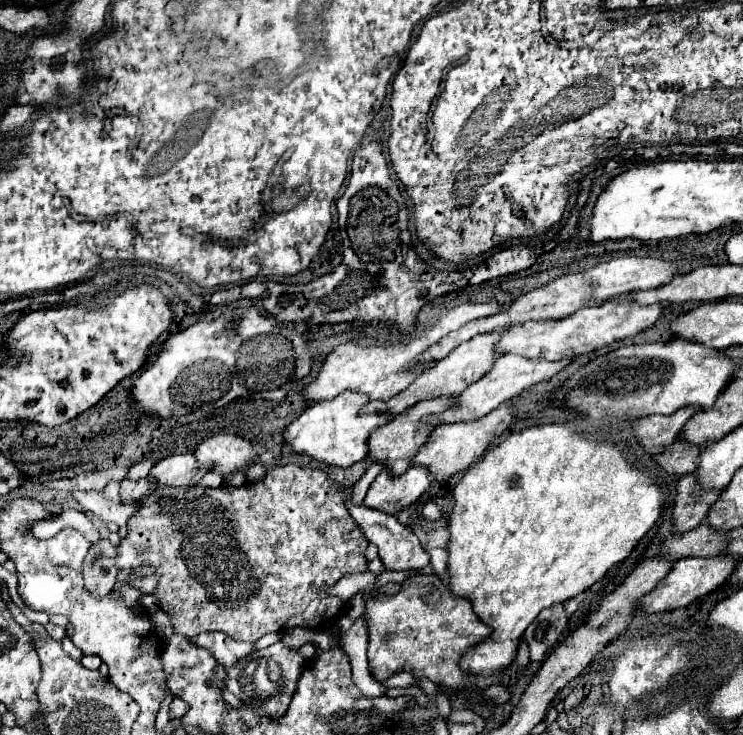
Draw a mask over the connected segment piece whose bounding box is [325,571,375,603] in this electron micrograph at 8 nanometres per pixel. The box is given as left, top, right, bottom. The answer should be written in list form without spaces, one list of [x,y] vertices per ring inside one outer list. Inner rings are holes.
[[[363,571],[363,573],[353,573],[353,575],[345,575],[339,579],[339,583],[331,589],[325,591],[325,595],[329,597],[339,597],[341,601],[349,601],[355,593],[359,593],[361,589],[365,589],[367,585],[375,583],[375,573],[371,571]]]

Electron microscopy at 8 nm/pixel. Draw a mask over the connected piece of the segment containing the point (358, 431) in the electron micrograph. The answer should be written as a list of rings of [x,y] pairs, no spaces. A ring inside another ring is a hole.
[[[343,391],[331,401],[319,401],[309,405],[293,423],[283,429],[285,445],[291,449],[291,453],[299,453],[333,467],[349,467],[357,461],[363,461],[369,449],[367,437],[373,429],[385,425],[391,419],[389,415],[361,415],[359,409],[367,401],[369,399],[363,393]]]

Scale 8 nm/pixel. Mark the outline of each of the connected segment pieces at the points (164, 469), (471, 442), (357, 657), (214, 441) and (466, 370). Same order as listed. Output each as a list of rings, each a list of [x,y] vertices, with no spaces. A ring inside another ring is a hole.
[[[183,453],[161,459],[153,465],[147,479],[159,487],[191,487],[197,485],[205,473],[207,469],[195,469],[195,457],[191,453]]]
[[[503,403],[501,407],[491,411],[489,415],[481,417],[479,421],[441,423],[431,431],[427,443],[419,449],[419,453],[415,455],[415,459],[411,463],[413,465],[425,465],[425,469],[429,473],[433,473],[433,477],[437,481],[447,481],[453,475],[469,469],[493,443],[497,443],[497,439],[501,439],[505,435],[509,423],[511,423],[511,407],[509,407],[509,403]]]
[[[361,615],[349,631],[339,633],[335,639],[339,643],[339,647],[351,657],[351,673],[353,673],[353,681],[359,687],[359,691],[365,697],[381,697],[387,693],[387,687],[383,683],[377,683],[373,679],[373,675],[369,673],[367,667],[367,623],[365,617]]]
[[[217,435],[207,441],[203,441],[197,451],[197,467],[209,465],[213,473],[227,475],[235,469],[247,467],[247,477],[251,483],[259,483],[265,477],[265,467],[255,465],[255,449],[251,441],[241,439],[237,435]]]
[[[499,331],[495,333],[485,333],[479,337],[473,337],[467,343],[461,343],[459,347],[455,347],[445,359],[437,361],[433,367],[425,369],[405,391],[397,393],[395,397],[391,397],[389,401],[369,401],[363,407],[363,413],[389,413],[389,415],[399,415],[403,413],[407,407],[415,405],[421,399],[433,399],[433,397],[457,397],[461,395],[471,383],[479,381],[493,365],[497,353],[495,353],[495,341],[499,339]]]

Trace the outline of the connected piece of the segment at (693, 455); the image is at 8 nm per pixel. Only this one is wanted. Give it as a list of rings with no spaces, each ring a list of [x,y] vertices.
[[[675,441],[663,453],[655,455],[653,461],[671,475],[689,475],[697,467],[699,453],[701,453],[699,447],[691,447],[691,445]]]

